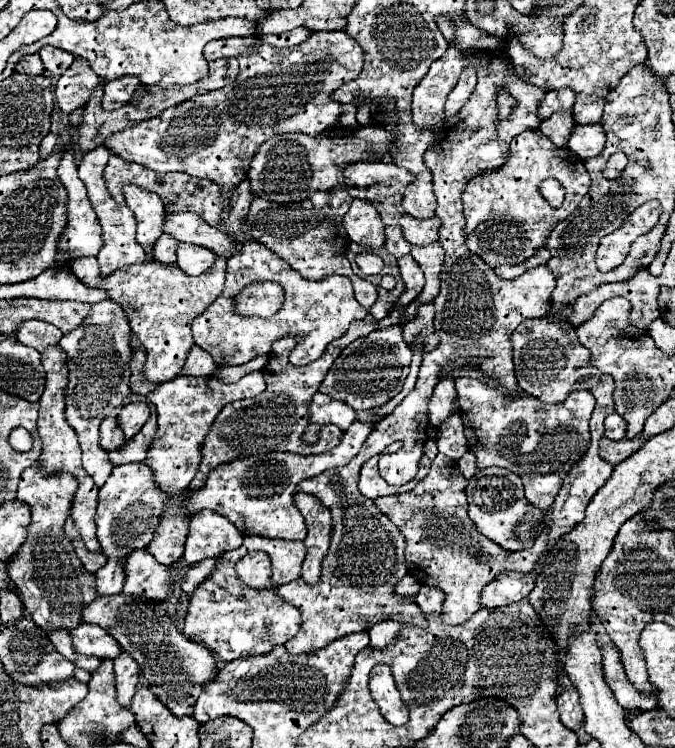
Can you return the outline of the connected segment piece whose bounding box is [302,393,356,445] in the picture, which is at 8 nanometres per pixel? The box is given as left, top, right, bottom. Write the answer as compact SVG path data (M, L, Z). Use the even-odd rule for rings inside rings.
M316 393L310 401L310 409L308 409L308 429L304 431L302 439L310 445L316 441L318 431L332 423L338 425L340 429L348 429L356 419L354 409L350 409L350 405L344 405L342 401L332 401L328 395L324 393Z

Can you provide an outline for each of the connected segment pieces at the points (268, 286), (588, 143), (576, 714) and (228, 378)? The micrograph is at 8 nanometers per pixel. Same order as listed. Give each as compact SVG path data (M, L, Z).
M252 283L236 299L236 309L244 317L270 317L280 309L282 297L284 293L276 283Z
M576 125L570 135L568 149L576 153L578 157L588 159L588 157L598 155L604 143L606 143L606 135L604 135L602 125Z
M562 689L558 693L558 711L560 711L560 721L570 729L570 731L576 731L582 727L584 723L584 713L582 713L582 707L578 703L580 695L574 693L574 689Z
M262 355L258 359L252 359L252 361L244 363L244 365L238 365L238 367L220 367L216 371L216 377L224 383L236 383L240 377L248 375L254 369L262 369L266 363L268 363L268 355Z

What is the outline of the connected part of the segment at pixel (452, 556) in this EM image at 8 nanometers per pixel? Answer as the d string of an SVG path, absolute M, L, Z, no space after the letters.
M426 441L424 453L430 457L432 467L426 479L422 479L414 491L402 495L378 497L376 507L390 517L390 521L404 533L406 537L406 565L408 573L420 585L438 587L444 591L444 609L442 623L446 625L462 625L480 609L480 593L482 587L492 581L502 571L522 571L532 573L538 557L544 553L548 543L548 527L550 519L546 517L546 529L536 539L530 549L510 553L496 543L490 543L488 537L478 533L474 523L466 513L466 479L460 475L458 465L448 457L438 453L434 441Z

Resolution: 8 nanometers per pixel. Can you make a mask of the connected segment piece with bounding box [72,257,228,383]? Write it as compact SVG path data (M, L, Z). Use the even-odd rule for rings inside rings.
M82 257L72 263L72 273L86 287L102 289L108 293L112 301L124 305L128 323L148 353L144 367L146 379L152 383L164 383L178 377L178 373L184 367L186 355L194 345L190 331L194 317L202 313L208 305L212 305L216 297L222 293L226 261L226 257L216 257L214 265L198 277L188 277L176 265L154 265L154 261L130 265L126 269L116 269L108 277L102 277L96 257Z

